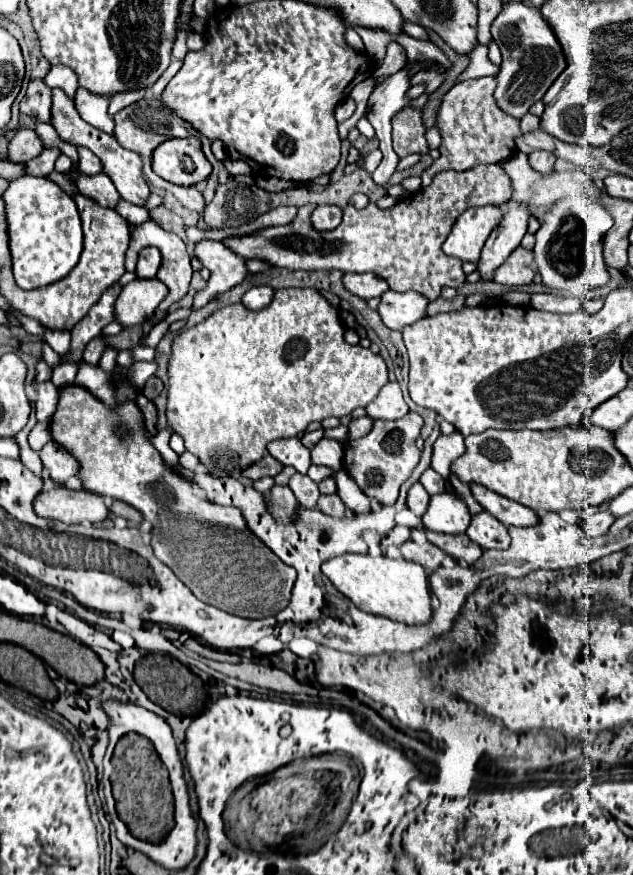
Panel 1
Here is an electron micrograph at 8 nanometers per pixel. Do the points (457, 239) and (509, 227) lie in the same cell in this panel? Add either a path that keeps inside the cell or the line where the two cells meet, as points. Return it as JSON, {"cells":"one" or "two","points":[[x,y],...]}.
{"cells":"two","points":[[476,263],[480,259],[483,245],[486,243],[488,236],[502,221],[505,210]]}

